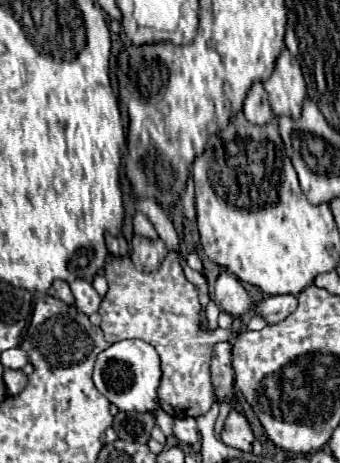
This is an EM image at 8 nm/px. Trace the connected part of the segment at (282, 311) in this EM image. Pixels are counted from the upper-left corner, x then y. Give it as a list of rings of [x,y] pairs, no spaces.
[[[274,295],[264,299],[262,303],[258,303],[254,307],[256,315],[262,315],[266,319],[266,323],[278,323],[282,319],[286,319],[298,305],[296,295]]]

